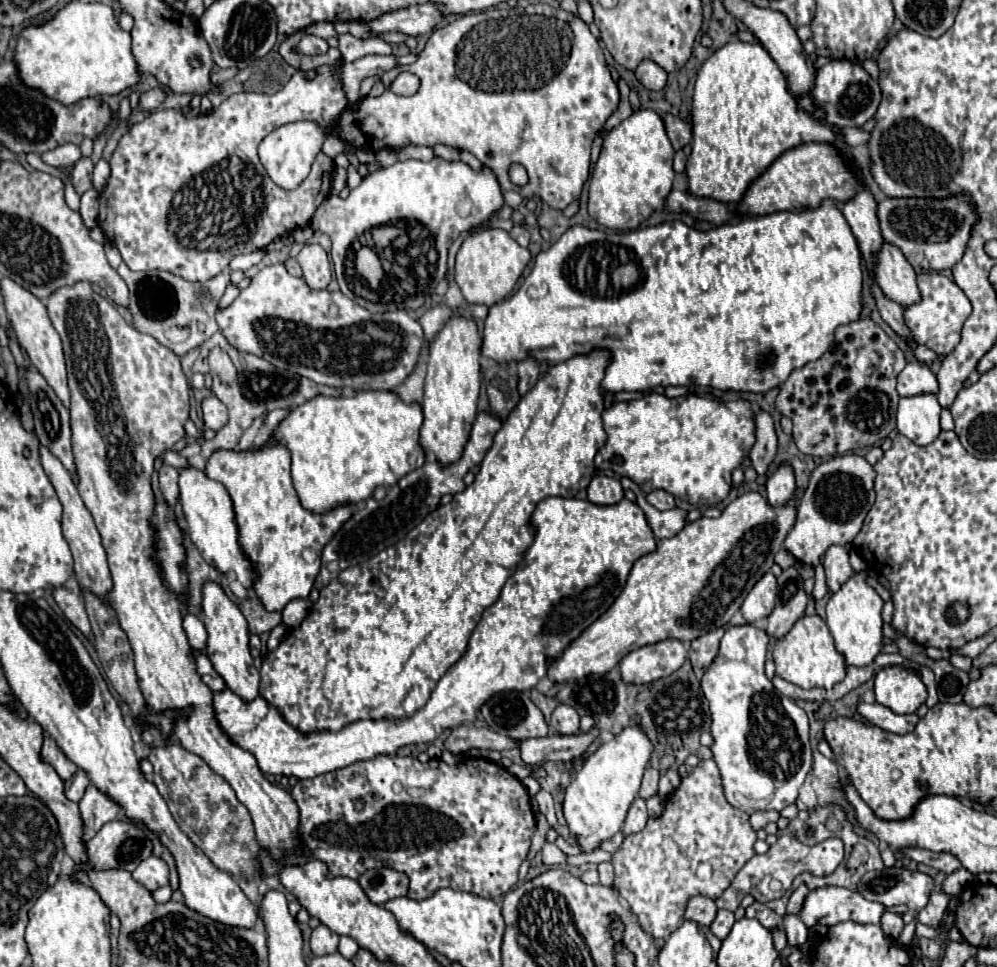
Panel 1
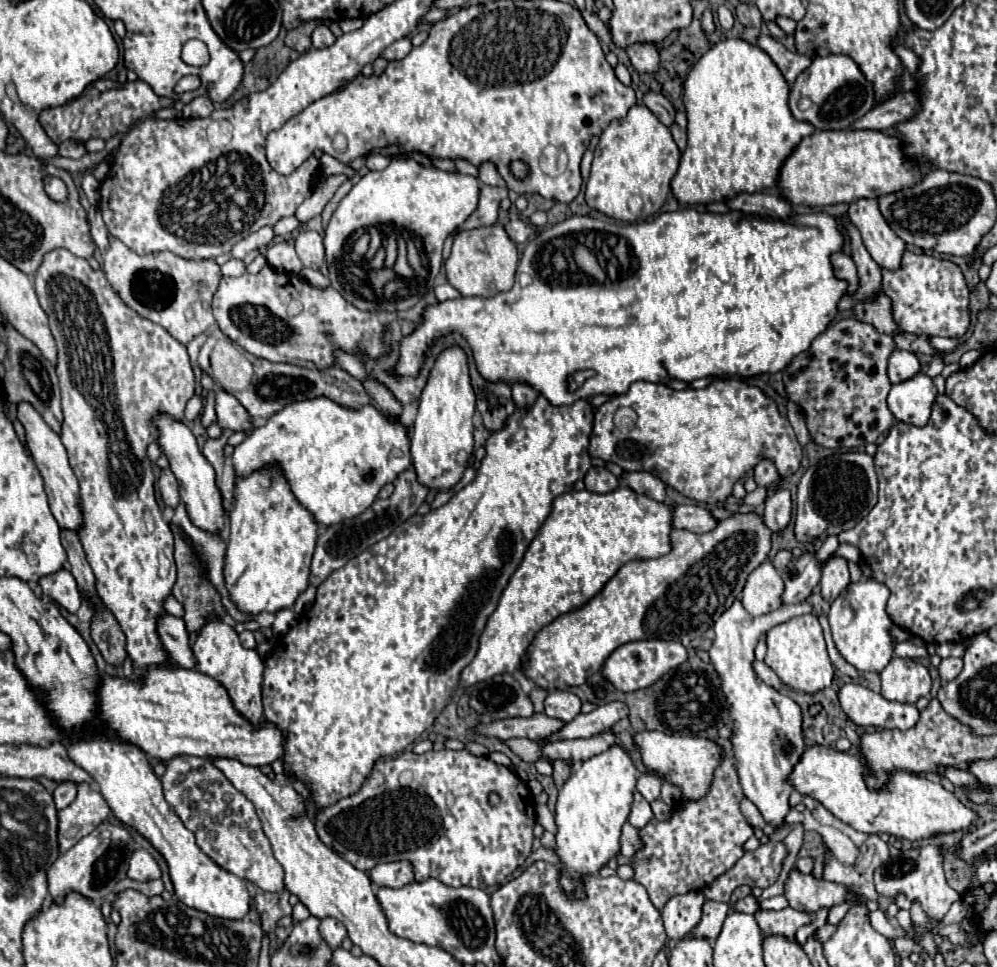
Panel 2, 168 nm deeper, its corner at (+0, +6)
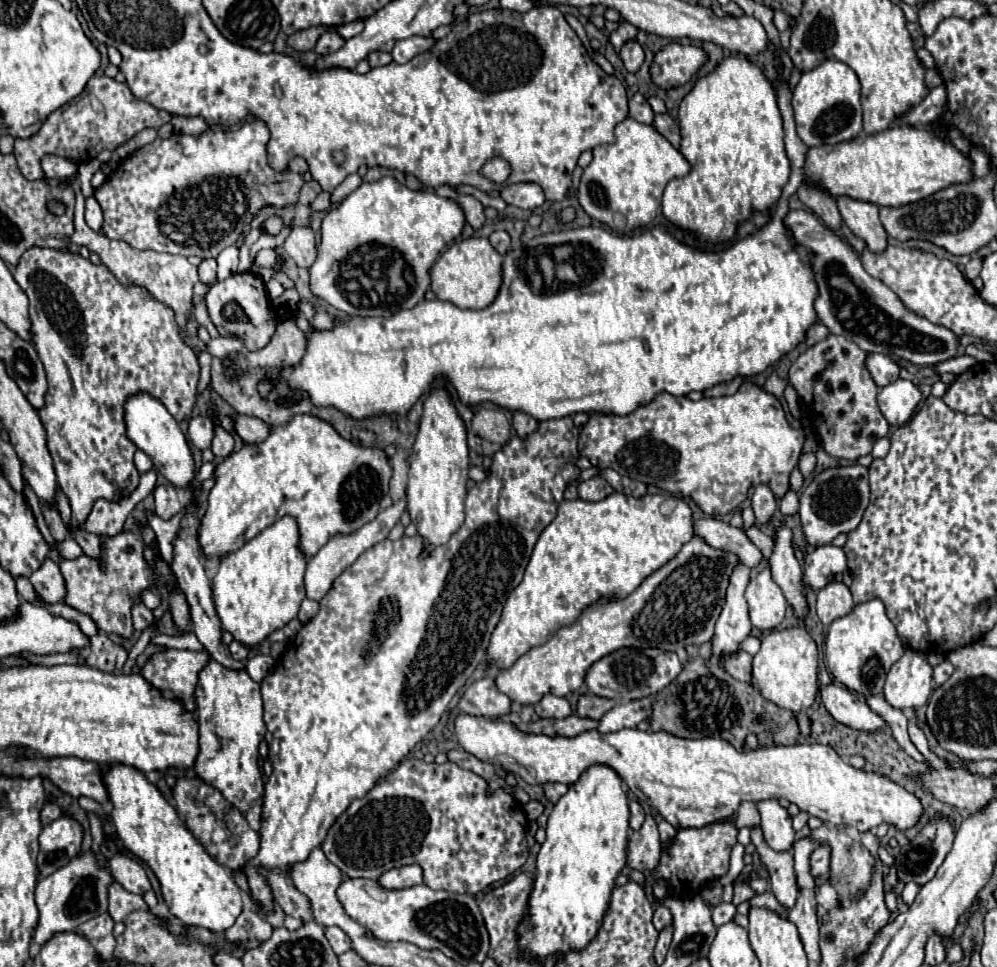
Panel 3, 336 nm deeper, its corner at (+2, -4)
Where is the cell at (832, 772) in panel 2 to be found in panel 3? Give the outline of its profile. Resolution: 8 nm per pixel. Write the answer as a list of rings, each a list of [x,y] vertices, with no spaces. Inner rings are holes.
[[[458,714],[454,718],[454,732],[458,744],[472,756],[492,766],[500,766],[508,772],[518,774],[530,786],[548,784],[548,782],[562,782],[562,784],[576,784],[578,778],[594,764],[610,766],[622,782],[636,794],[642,806],[650,806],[660,812],[660,816],[670,822],[676,830],[680,828],[704,828],[716,822],[734,822],[740,802],[746,800],[770,800],[770,798],[786,798],[788,802],[796,804],[800,810],[808,812],[810,816],[820,818],[822,822],[832,824],[850,824],[860,832],[874,830],[878,824],[888,822],[896,828],[904,830],[918,822],[922,814],[920,800],[906,792],[902,786],[894,784],[888,778],[882,778],[874,772],[858,770],[846,764],[830,746],[824,744],[796,744],[796,746],[772,746],[772,748],[756,748],[740,752],[728,740],[704,738],[704,740],[680,740],[668,732],[642,732],[638,728],[624,728],[620,732],[602,734],[598,730],[582,732],[580,736],[544,736],[544,734],[530,734],[522,732],[512,722],[502,720],[488,720],[486,716],[468,716]]]

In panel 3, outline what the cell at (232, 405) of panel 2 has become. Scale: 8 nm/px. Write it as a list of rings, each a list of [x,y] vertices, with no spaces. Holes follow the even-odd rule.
[[[234,414],[234,422],[236,422],[236,432],[248,444],[264,442],[268,438],[268,434],[270,434],[270,426],[264,424],[264,420],[260,420],[260,418]]]

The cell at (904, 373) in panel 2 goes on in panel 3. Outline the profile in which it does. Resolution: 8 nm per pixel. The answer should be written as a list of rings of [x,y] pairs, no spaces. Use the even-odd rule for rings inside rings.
[[[868,354],[868,360],[864,364],[872,376],[872,380],[882,388],[890,382],[894,382],[898,378],[900,368],[896,366],[896,362],[892,362],[886,354]]]

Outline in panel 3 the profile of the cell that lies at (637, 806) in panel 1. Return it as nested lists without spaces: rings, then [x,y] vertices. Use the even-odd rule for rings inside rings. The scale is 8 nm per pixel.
[[[634,800],[634,802],[630,802],[630,828],[632,830],[638,830],[640,826],[642,826],[642,822],[644,822],[644,810],[642,810],[642,806]]]

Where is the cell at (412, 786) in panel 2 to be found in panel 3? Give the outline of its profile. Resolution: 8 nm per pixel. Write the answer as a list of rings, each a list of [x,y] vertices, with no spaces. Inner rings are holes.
[[[410,758],[400,762],[364,798],[358,798],[348,806],[348,810],[328,830],[322,850],[328,860],[350,878],[376,880],[394,866],[420,864],[428,888],[474,896],[490,884],[506,880],[526,862],[526,816],[520,802],[504,790],[488,794],[488,782],[470,770],[464,770],[454,762],[426,764],[424,760]]]

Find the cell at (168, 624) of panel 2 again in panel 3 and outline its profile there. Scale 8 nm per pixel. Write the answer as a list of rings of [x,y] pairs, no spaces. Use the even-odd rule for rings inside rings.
[[[134,604],[132,606],[132,624],[138,632],[142,632],[144,628],[148,628],[154,622],[152,610],[148,610],[144,604]]]

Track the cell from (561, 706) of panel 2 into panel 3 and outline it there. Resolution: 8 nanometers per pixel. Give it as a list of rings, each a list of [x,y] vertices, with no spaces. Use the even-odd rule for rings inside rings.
[[[552,694],[544,696],[538,704],[534,704],[534,710],[540,718],[566,718],[572,714],[568,700],[552,696]]]

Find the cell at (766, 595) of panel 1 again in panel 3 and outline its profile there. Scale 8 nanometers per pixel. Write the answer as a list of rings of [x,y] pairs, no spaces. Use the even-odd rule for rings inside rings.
[[[770,568],[758,572],[756,578],[750,580],[746,588],[746,600],[750,610],[750,622],[758,630],[776,628],[786,614],[786,598],[782,590],[774,584],[770,576]]]

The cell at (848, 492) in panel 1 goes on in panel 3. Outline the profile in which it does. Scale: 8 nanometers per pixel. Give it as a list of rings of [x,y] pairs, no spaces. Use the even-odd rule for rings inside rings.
[[[854,464],[842,468],[828,468],[814,476],[814,480],[802,490],[800,496],[800,522],[806,542],[816,548],[830,544],[838,534],[854,530],[868,506],[870,486],[868,486],[868,468]]]

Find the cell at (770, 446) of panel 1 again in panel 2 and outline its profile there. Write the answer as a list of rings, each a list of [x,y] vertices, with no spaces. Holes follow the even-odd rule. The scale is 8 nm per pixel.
[[[764,458],[756,464],[754,468],[754,480],[758,486],[770,486],[774,480],[778,478],[778,472],[776,472],[776,466],[772,460]]]

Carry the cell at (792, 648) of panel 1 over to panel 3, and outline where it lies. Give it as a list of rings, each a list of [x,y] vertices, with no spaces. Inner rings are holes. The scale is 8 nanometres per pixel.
[[[804,626],[770,632],[762,638],[758,654],[752,658],[752,684],[776,706],[792,712],[810,708],[818,694],[818,648]]]

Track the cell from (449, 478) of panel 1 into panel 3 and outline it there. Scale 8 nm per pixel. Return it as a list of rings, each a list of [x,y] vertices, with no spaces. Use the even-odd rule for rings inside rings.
[[[396,502],[386,510],[380,510],[378,516],[368,522],[366,526],[362,526],[358,532],[348,534],[348,536],[334,536],[314,558],[308,560],[308,568],[306,568],[306,576],[304,576],[304,586],[306,586],[306,598],[310,600],[322,600],[328,590],[332,588],[332,582],[340,576],[340,572],[344,572],[344,568],[350,568],[360,554],[364,554],[368,548],[372,548],[374,544],[378,544],[380,540],[386,540],[390,530],[394,528],[394,524],[398,524],[400,514],[406,510],[406,502]]]

